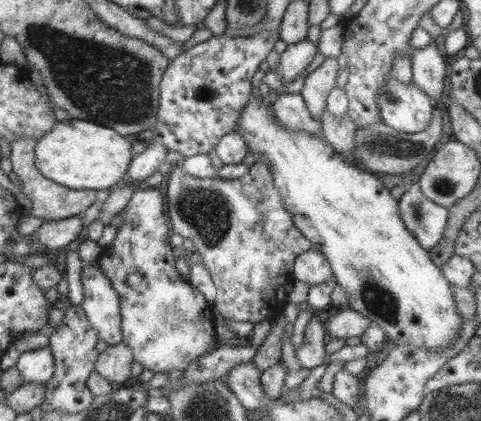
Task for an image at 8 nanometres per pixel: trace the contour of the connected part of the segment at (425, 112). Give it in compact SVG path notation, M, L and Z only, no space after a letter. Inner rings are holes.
M389 75L377 88L375 102L381 121L399 133L423 131L435 108L434 103L413 83L403 85Z

